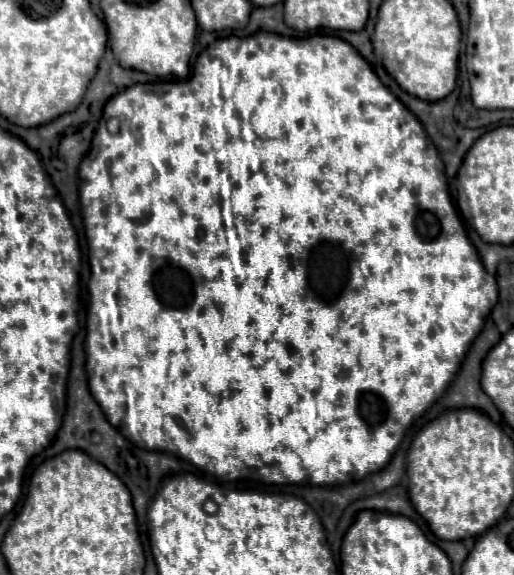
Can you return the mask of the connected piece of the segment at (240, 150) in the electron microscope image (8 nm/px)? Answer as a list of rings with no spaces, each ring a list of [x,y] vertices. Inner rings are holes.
[[[258,31],[256,35],[250,35],[250,37],[230,35],[230,37],[218,39],[212,45],[208,45],[204,51],[206,53],[200,53],[200,57],[196,59],[196,67],[194,67],[192,77],[188,77],[184,81],[136,83],[136,85],[116,93],[114,97],[110,97],[110,101],[104,107],[104,115],[100,119],[100,125],[94,133],[92,147],[80,163],[80,207],[84,211],[84,227],[86,227],[86,237],[90,251],[92,251],[92,255],[88,257],[90,259],[90,279],[88,279],[86,287],[88,287],[90,303],[88,303],[85,340],[86,370],[90,393],[96,399],[96,403],[102,407],[102,411],[106,413],[108,421],[116,429],[120,429],[120,433],[124,433],[124,437],[128,437],[134,445],[140,445],[142,449],[158,449],[158,451],[174,453],[174,455],[194,463],[196,467],[208,471],[210,475],[216,475],[218,479],[226,479],[226,481],[240,479],[242,471],[246,471],[246,473],[254,473],[264,483],[278,483],[278,485],[284,485],[284,483],[342,485],[348,481],[360,481],[368,473],[374,473],[374,471],[380,471],[382,467],[386,467],[386,463],[390,461],[392,453],[396,451],[398,443],[402,441],[404,431],[412,423],[412,419],[422,415],[438,399],[438,395],[450,385],[450,381],[458,369],[458,363],[464,359],[464,355],[468,351],[468,345],[480,333],[484,319],[488,317],[488,313],[491,313],[498,301],[496,280],[492,275],[486,273],[486,269],[478,257],[476,247],[470,243],[470,239],[464,231],[460,215],[454,209],[454,203],[448,195],[442,159],[438,157],[436,147],[428,139],[422,123],[414,117],[414,113],[410,113],[402,103],[398,103],[398,99],[380,83],[380,79],[376,77],[372,67],[366,63],[366,59],[350,43],[346,43],[338,37],[328,37],[328,35],[312,35],[304,39],[296,39],[287,38],[278,35],[278,33],[270,33],[270,31]],[[114,117],[120,121],[120,131],[112,135],[106,129],[106,123],[108,123],[108,119],[114,119]],[[186,253],[192,255],[192,267],[184,265]]]

